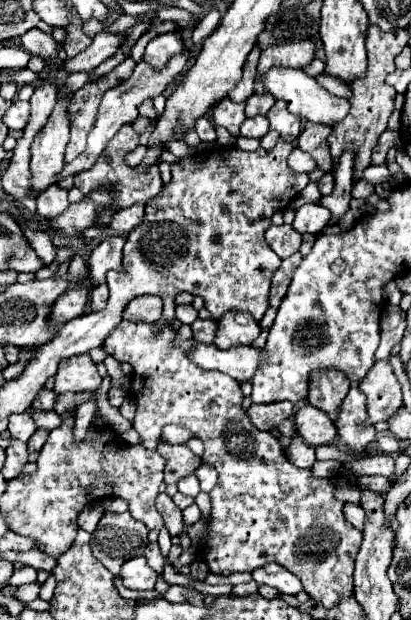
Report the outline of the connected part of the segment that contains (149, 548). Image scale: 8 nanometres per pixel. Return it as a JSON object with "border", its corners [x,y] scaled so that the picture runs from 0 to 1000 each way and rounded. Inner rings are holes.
{"border":[[[360,876],[355,882],[350,882],[350,892],[345,892],[350,898],[355,898],[355,908],[389,927],[394,921],[399,921],[399,895],[394,895],[384,876]]]}

